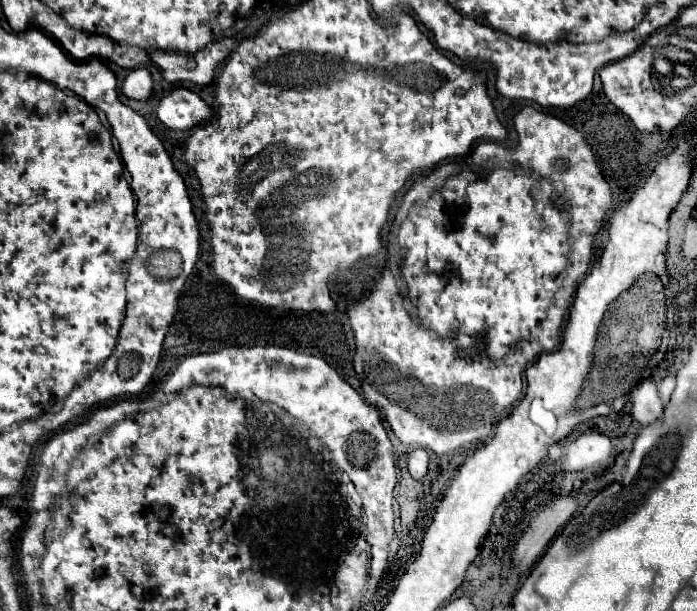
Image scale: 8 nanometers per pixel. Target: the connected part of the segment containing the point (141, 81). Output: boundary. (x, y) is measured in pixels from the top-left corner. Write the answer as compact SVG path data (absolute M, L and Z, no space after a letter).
M135 68L123 82L121 92L133 100L147 100L153 90L153 80L147 68Z

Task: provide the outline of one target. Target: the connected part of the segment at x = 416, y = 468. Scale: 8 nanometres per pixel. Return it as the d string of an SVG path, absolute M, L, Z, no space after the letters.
M415 448L409 454L409 474L415 480L421 480L427 474L427 466L429 466L429 454L423 448Z

